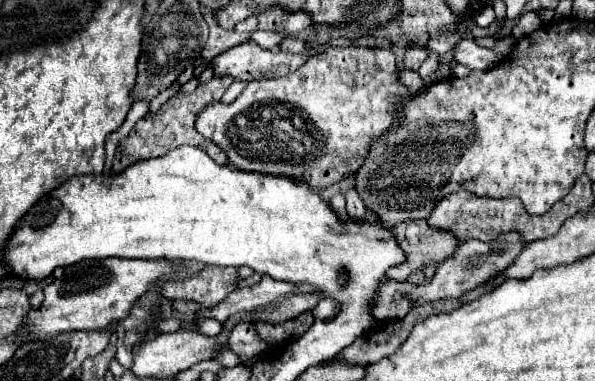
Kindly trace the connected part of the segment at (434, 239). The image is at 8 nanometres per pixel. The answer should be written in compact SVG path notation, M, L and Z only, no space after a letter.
M424 219L400 223L390 229L402 251L406 251L406 263L386 271L386 279L404 281L414 269L426 263L442 263L460 245L450 231L440 231L428 227Z

